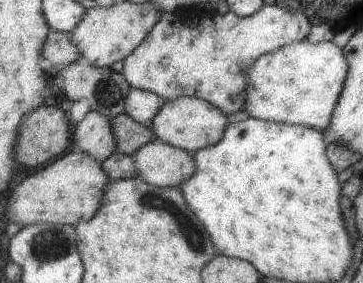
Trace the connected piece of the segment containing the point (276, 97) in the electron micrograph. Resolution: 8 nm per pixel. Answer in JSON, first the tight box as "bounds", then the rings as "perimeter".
{"bounds":[245,42,347,132],"perimeter":[[[332,42],[289,43],[261,55],[247,70],[245,107],[250,118],[298,124],[321,132],[329,127],[331,113],[347,77],[346,55]]]}

